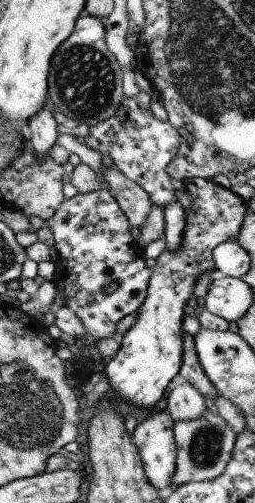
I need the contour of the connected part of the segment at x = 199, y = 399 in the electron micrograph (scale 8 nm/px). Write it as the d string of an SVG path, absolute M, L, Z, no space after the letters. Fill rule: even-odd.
M183 382L175 385L166 398L165 410L173 422L199 419L206 411L203 396Z

